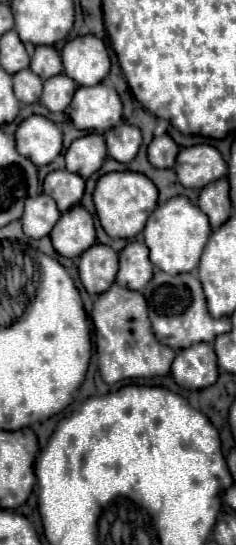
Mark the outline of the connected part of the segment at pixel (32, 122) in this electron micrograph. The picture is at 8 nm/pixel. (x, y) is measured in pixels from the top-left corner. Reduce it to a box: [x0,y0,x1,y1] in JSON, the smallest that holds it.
[16,116,62,166]

